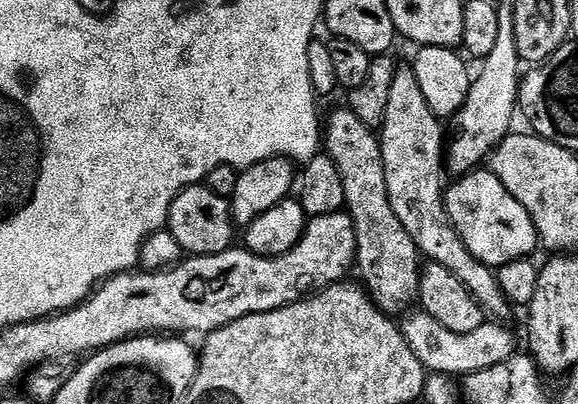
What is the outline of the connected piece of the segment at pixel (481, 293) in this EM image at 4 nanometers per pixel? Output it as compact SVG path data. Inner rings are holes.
M397 67L396 77L390 85L390 103L386 106L386 118L384 124L378 129L382 166L386 170L386 194L390 198L390 207L393 208L394 215L398 217L398 222L402 222L406 234L414 238L414 246L419 250L421 257L438 266L446 266L446 270L450 270L450 274L454 274L454 278L458 278L458 282L462 282L462 286L470 290L470 294L478 302L478 306L482 306L485 314L504 322L507 321L507 316L514 312L513 305L508 303L506 294L502 294L502 286L498 282L496 272L490 266L478 262L478 258L474 258L474 254L466 250L466 242L462 242L462 238L454 230L444 205L446 132L444 136L440 124L442 124L441 117L436 116L434 110L430 110L430 106L426 106L426 97L422 95L422 90L418 86L418 78L412 67Z

